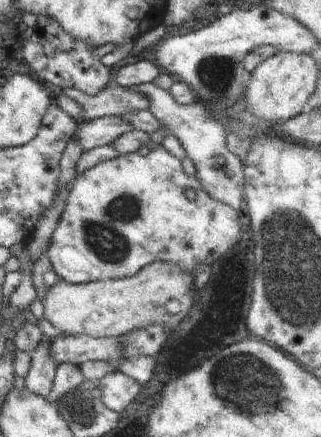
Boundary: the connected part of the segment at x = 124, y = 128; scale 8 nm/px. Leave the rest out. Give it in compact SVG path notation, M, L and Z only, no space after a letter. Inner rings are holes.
M105 116L88 122L80 119L77 121L75 134L80 140L78 146L82 148L82 152L114 144L118 138L122 138L122 134L134 130L134 126L128 120L119 116Z

